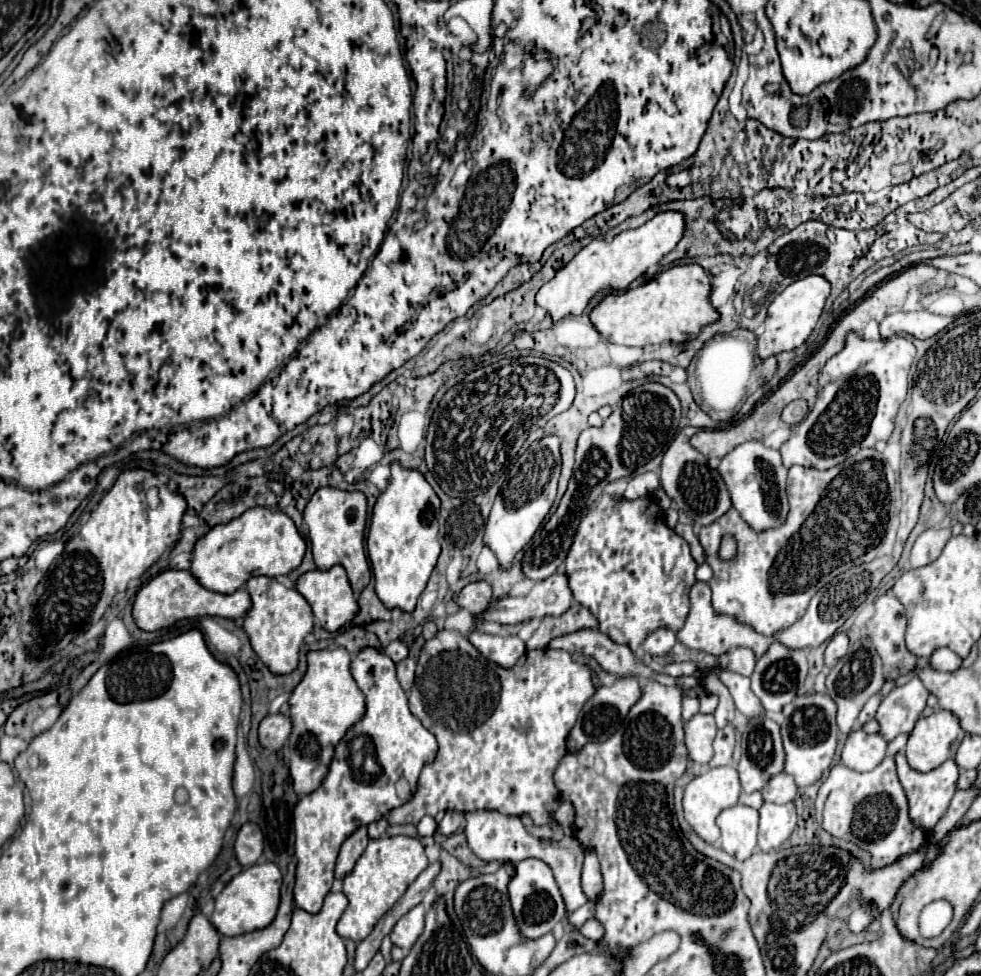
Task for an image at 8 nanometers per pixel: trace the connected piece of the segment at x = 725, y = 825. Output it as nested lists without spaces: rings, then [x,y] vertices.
[[[734,805],[718,815],[718,827],[722,831],[720,847],[738,861],[748,859],[756,849],[758,811],[748,805]]]

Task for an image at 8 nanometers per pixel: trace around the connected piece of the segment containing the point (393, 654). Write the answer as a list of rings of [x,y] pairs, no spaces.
[[[398,639],[398,641],[392,641],[392,643],[384,649],[384,655],[388,655],[394,663],[400,663],[402,659],[408,657],[408,647]]]

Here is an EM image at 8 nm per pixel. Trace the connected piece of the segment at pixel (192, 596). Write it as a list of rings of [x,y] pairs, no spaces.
[[[166,569],[138,591],[132,615],[140,629],[158,631],[162,627],[174,625],[180,619],[194,619],[194,617],[204,617],[204,615],[238,619],[238,617],[244,617],[250,611],[250,607],[252,607],[252,599],[244,587],[232,595],[222,595],[222,593],[204,589],[190,571]]]

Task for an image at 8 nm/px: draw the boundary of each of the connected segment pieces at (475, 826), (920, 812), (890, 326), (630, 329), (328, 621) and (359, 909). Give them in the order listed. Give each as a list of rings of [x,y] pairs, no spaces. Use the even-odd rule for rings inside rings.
[[[472,811],[472,813],[466,813],[464,833],[468,837],[468,847],[474,851],[476,857],[480,857],[486,863],[488,861],[518,863],[518,861],[524,861],[528,857],[544,861],[554,873],[554,879],[560,887],[560,893],[564,897],[564,905],[566,905],[568,911],[576,911],[580,905],[584,905],[588,901],[582,887],[580,887],[580,869],[582,869],[584,849],[576,841],[576,837],[566,835],[560,841],[536,839],[526,831],[526,827],[522,825],[522,821],[518,817],[508,817],[508,815],[502,815],[498,811]]]
[[[896,753],[896,769],[898,769],[898,777],[900,777],[900,783],[906,791],[906,797],[908,797],[908,803],[910,803],[910,817],[912,821],[922,827],[924,831],[932,831],[932,827],[940,821],[940,817],[946,813],[954,793],[956,793],[956,781],[958,781],[958,765],[956,761],[948,759],[946,763],[942,763],[940,767],[936,767],[934,771],[928,771],[928,773],[920,773],[920,771],[914,771],[906,757],[904,755],[898,755]]]
[[[910,311],[910,313],[890,313],[882,323],[880,323],[880,333],[884,337],[892,337],[896,333],[908,333],[916,339],[930,339],[936,333],[940,333],[942,329],[946,329],[946,325],[950,325],[954,319],[952,317],[940,317],[940,315],[932,315],[928,311]]]
[[[678,265],[662,271],[644,285],[604,297],[590,313],[590,319],[600,335],[616,345],[646,347],[664,341],[688,343],[696,339],[706,325],[716,323],[720,317],[710,305],[710,287],[710,277],[700,265]]]
[[[334,565],[332,569],[328,571],[310,571],[310,573],[304,573],[300,579],[298,579],[298,585],[296,589],[302,593],[302,597],[310,603],[312,607],[312,613],[318,621],[320,627],[324,627],[326,631],[338,631],[342,629],[346,623],[350,623],[356,613],[358,613],[358,599],[354,597],[352,589],[350,589],[350,583],[348,583],[348,577],[346,577],[346,571],[342,565]]]
[[[386,837],[372,839],[356,861],[352,873],[344,879],[344,895],[348,897],[348,907],[338,921],[338,935],[344,939],[352,939],[360,943],[370,935],[378,919],[406,893],[406,887],[428,867],[428,859],[424,853],[424,845],[414,837]]]

